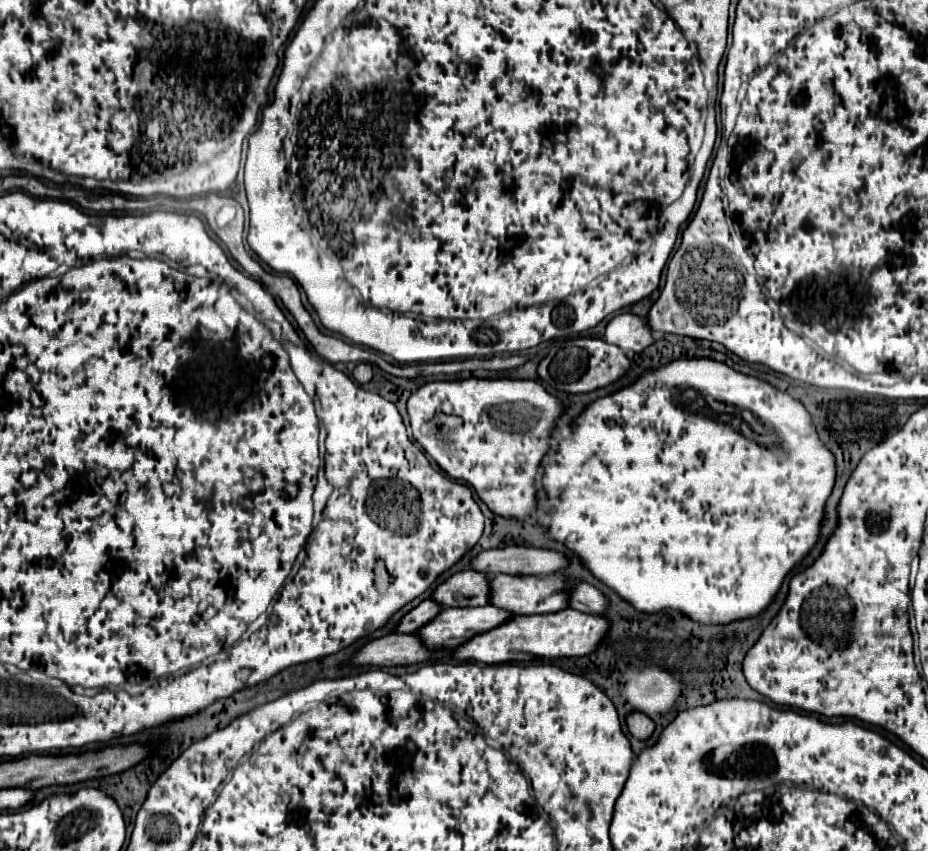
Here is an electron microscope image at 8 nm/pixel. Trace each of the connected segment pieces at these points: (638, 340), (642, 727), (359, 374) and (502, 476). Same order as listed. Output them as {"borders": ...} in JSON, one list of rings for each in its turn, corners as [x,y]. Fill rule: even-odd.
{"borders":[[[[619,314],[607,324],[605,342],[615,344],[625,352],[641,352],[653,344],[653,338],[645,318],[635,314]]],[[[633,710],[633,712],[627,714],[627,728],[629,728],[629,732],[631,732],[635,738],[647,740],[647,738],[653,734],[655,724],[653,724],[653,720],[651,720],[647,714],[643,714],[643,712],[639,712],[639,710]]],[[[357,364],[353,370],[353,378],[359,384],[367,384],[371,380],[371,366],[369,364]]],[[[472,376],[457,379],[457,382],[429,382],[423,384],[407,400],[407,412],[411,418],[413,438],[423,446],[423,450],[445,470],[451,478],[467,482],[475,488],[479,498],[499,516],[527,518],[535,506],[535,486],[533,476],[541,462],[541,456],[549,448],[549,432],[555,424],[555,416],[561,414],[561,402],[547,394],[537,382],[509,377],[484,379]],[[455,416],[461,420],[455,428],[447,430],[437,418]]]]}

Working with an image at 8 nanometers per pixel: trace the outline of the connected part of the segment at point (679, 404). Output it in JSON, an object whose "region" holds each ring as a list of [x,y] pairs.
{"region":[[[679,358],[649,368],[631,386],[597,398],[571,422],[563,440],[559,440],[557,454],[543,472],[543,486],[551,504],[547,536],[563,542],[599,582],[613,588],[637,612],[657,614],[671,608],[703,626],[727,626],[735,620],[763,614],[773,604],[793,566],[799,566],[819,542],[827,498],[835,488],[835,472],[835,456],[821,442],[813,418],[801,400],[777,390],[765,380],[741,374],[723,362],[711,358]]]}

